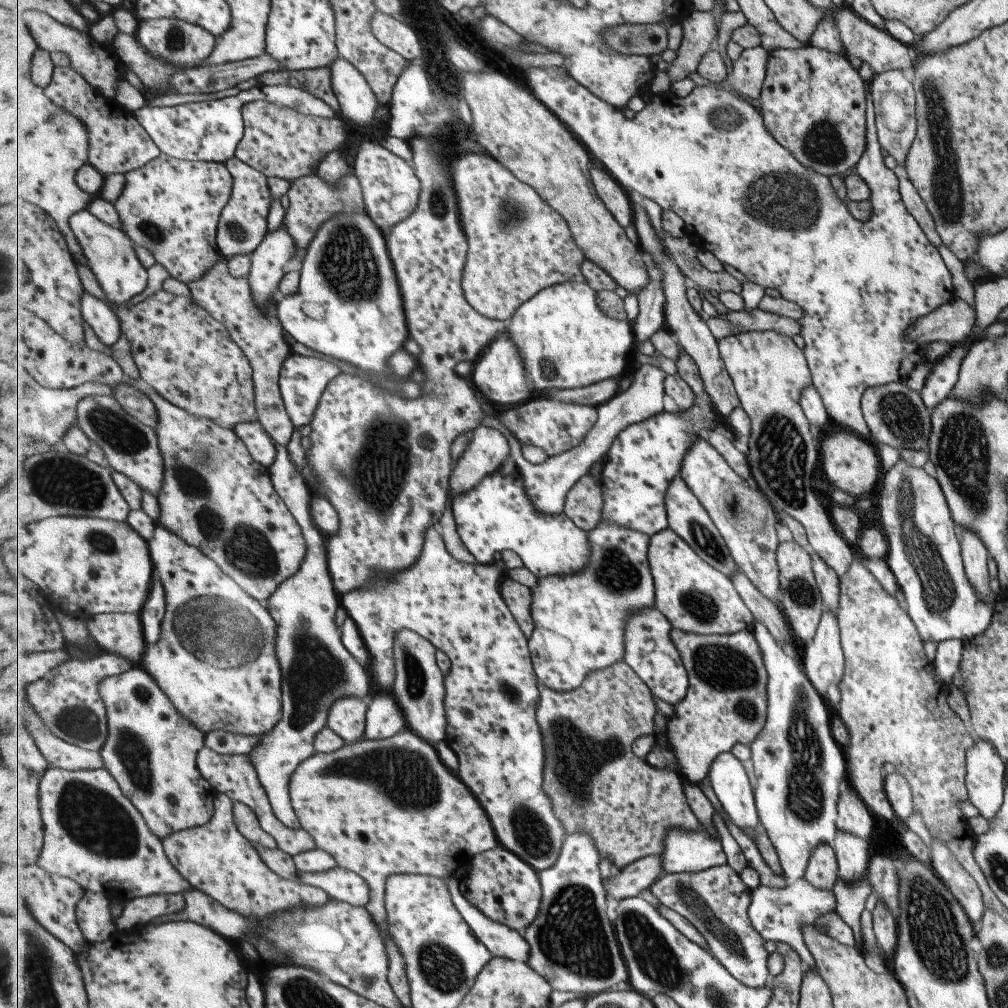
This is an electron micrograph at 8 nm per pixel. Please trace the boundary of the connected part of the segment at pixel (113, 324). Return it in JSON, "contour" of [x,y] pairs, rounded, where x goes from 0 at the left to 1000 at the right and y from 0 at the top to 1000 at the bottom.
{"contour":[[[84,288],[81,292],[81,309],[83,317],[94,329],[98,338],[106,343],[114,341],[121,329],[121,321],[117,312],[105,298],[97,297]]]}

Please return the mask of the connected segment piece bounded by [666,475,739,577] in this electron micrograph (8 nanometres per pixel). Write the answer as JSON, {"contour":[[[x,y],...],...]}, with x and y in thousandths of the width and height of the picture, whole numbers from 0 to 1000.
{"contour":[[[676,471],[665,480],[665,486],[661,490],[661,503],[665,524],[674,529],[674,532],[677,532],[682,540],[685,540],[686,544],[688,544],[689,548],[697,553],[698,557],[701,557],[722,572],[728,570],[729,566],[733,566],[721,539],[704,509],[701,508],[696,497],[693,496],[693,493],[686,486],[685,481],[681,479],[681,476],[678,476]]]}

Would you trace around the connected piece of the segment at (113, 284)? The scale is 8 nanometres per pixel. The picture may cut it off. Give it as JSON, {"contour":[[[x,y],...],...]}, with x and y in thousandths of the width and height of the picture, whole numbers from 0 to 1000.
{"contour":[[[87,206],[72,212],[69,225],[81,244],[87,263],[112,303],[124,303],[146,288],[146,264],[138,256],[133,238],[121,226],[102,220]]]}

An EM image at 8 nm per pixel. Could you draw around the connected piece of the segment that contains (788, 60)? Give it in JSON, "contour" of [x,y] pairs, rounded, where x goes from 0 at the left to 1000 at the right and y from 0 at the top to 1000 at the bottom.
{"contour":[[[801,43],[793,48],[764,52],[762,74],[752,107],[773,143],[797,165],[820,177],[837,175],[846,169],[858,147],[859,87],[837,54]]]}

